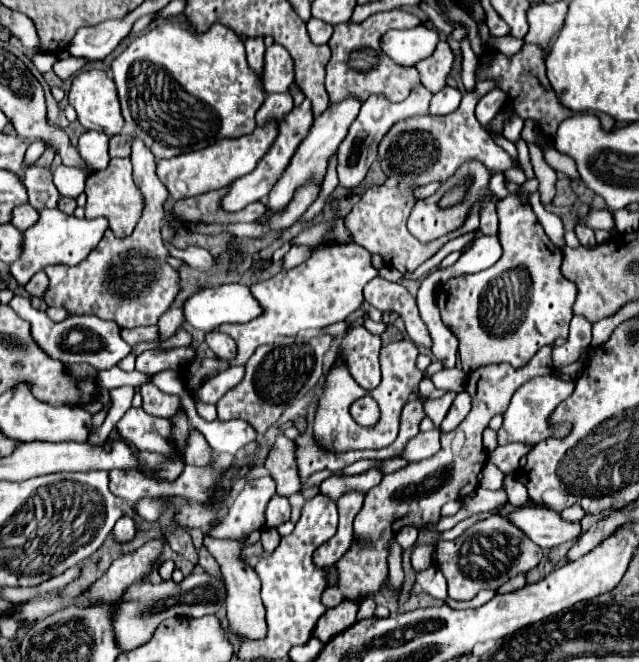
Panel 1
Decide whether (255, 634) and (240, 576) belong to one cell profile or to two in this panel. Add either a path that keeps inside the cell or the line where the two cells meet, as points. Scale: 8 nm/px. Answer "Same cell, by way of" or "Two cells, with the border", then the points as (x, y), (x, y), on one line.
Same cell, by way of (247, 605)

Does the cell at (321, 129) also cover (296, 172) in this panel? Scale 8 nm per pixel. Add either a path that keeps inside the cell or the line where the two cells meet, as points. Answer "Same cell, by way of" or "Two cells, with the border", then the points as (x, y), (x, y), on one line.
Same cell, by way of (302, 163)

